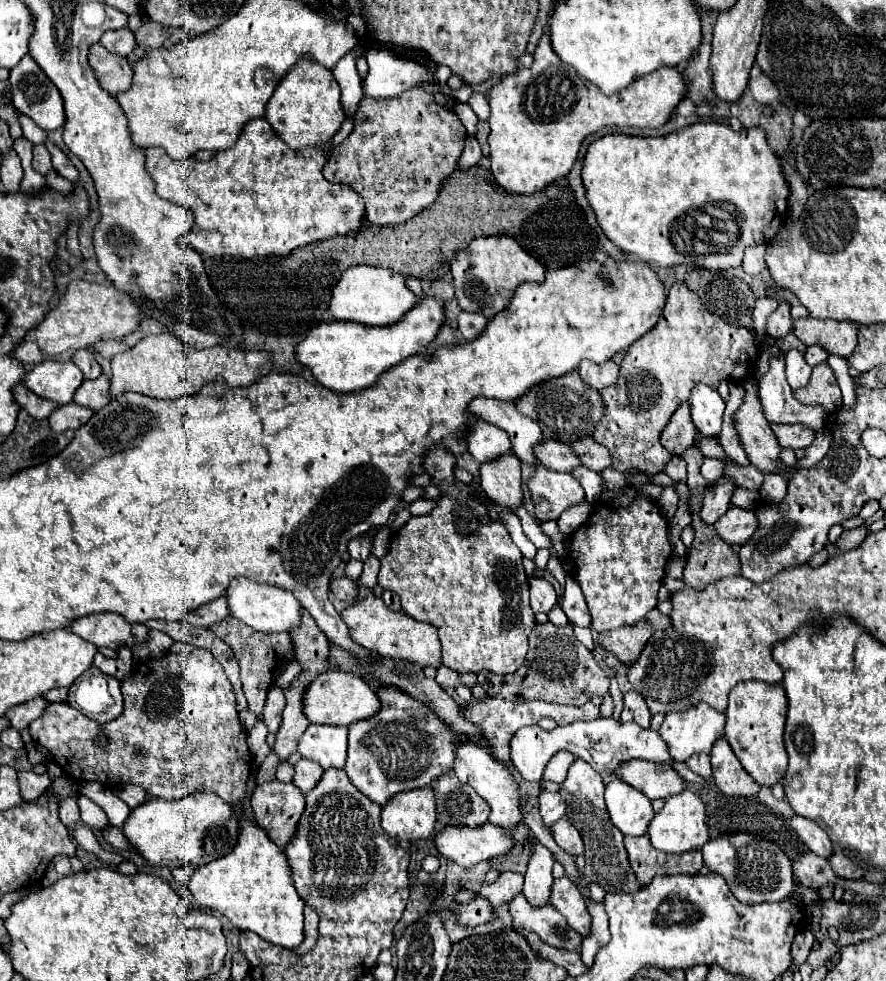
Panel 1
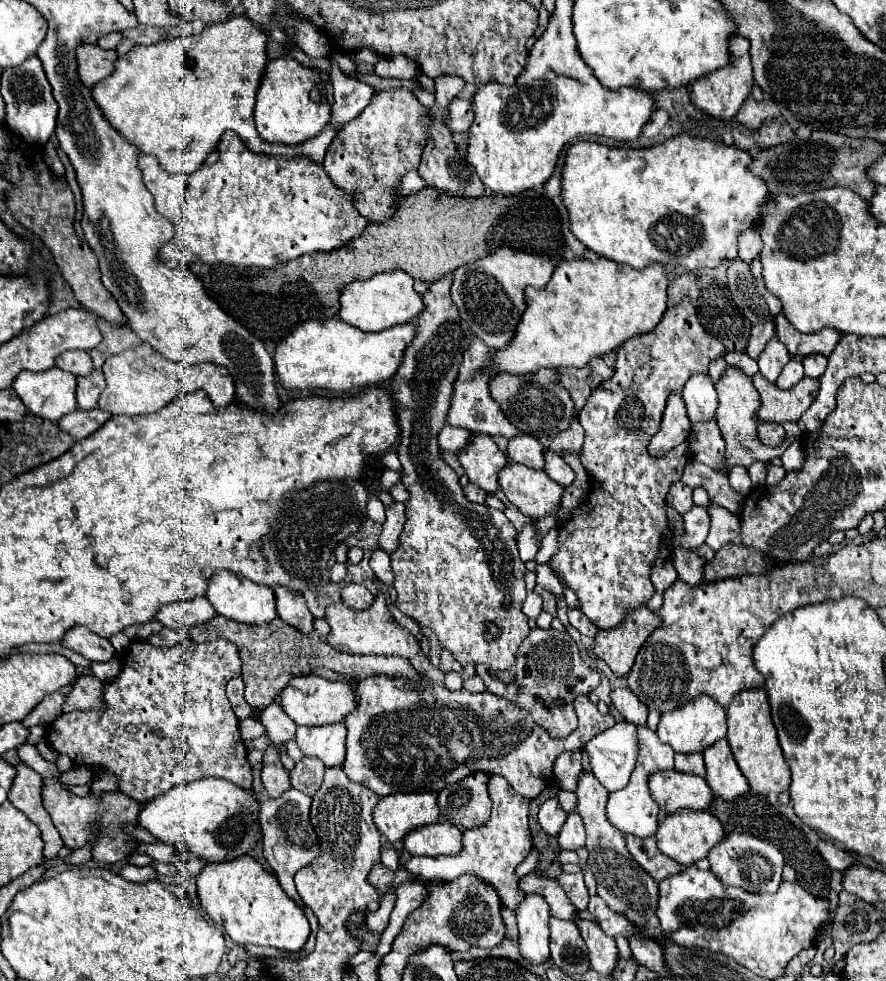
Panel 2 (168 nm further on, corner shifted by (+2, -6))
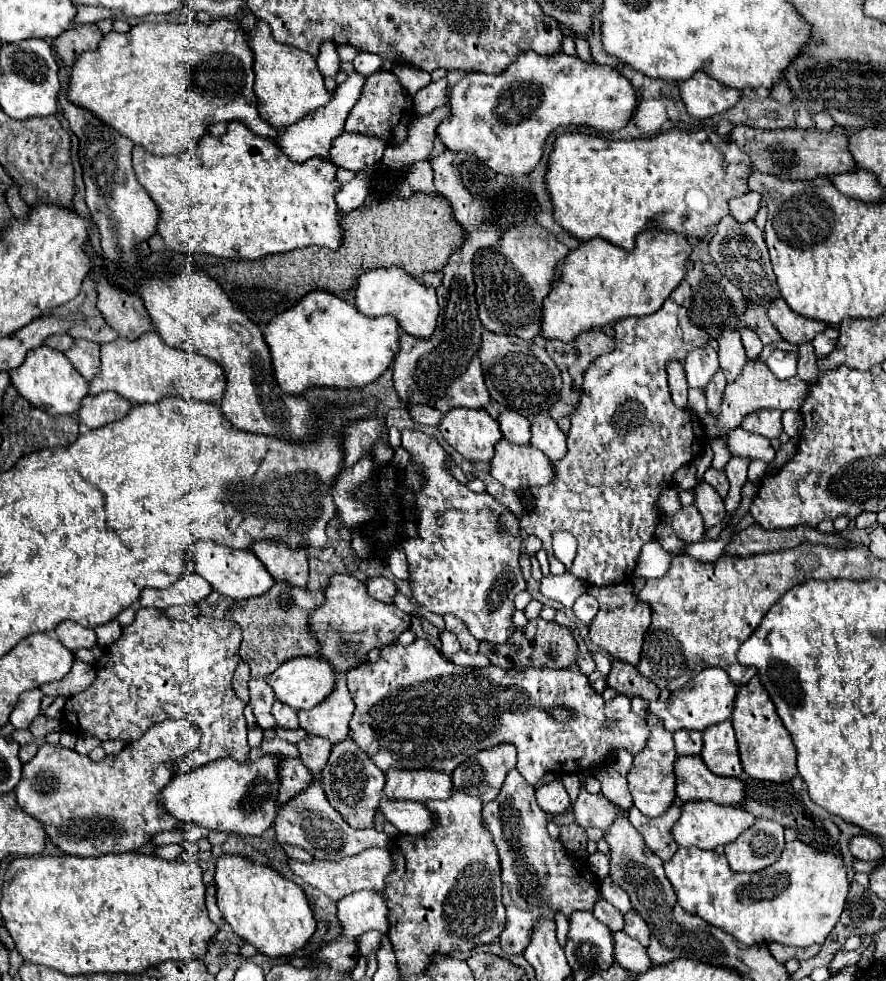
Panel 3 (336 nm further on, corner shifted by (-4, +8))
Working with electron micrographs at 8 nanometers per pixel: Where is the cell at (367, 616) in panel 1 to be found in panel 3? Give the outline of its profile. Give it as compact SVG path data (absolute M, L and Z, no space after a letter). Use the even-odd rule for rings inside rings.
M335 574L325 590L325 604L311 614L311 630L321 642L321 658L327 658L335 672L345 672L377 646L393 642L401 632L411 628L411 616L395 604L385 604L371 598L361 580L349 574Z

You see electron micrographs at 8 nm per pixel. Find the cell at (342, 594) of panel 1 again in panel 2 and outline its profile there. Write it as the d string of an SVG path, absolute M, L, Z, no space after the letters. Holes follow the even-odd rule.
M347 584L343 588L343 594L341 596L343 596L341 598L343 604L349 606L349 608L353 608L353 610L365 610L375 600L375 596L365 586L361 586L361 584Z

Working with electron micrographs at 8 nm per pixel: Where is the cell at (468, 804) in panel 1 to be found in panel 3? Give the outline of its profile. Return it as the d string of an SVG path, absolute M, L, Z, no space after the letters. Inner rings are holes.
M495 746L495 750L483 750L475 758L467 758L463 766L457 766L451 774L453 790L477 796L483 804L497 798L507 770L515 768L515 746Z

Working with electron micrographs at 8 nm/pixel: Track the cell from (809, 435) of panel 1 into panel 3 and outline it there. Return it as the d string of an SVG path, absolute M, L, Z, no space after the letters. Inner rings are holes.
M757 410L743 420L741 428L751 434L759 434L773 440L773 438L779 438L783 432L781 416L783 416L781 410Z

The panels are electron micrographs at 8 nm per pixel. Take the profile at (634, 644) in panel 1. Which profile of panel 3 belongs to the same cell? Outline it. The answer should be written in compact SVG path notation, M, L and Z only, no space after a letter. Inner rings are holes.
M621 582L619 586L607 586L607 588L589 586L587 594L597 598L599 606L601 606L599 614L595 616L595 620L589 626L589 640L595 646L609 652L613 658L617 658L621 662L629 662L635 666L639 662L643 636L651 624L651 606L647 602L641 602L635 596L631 582Z

